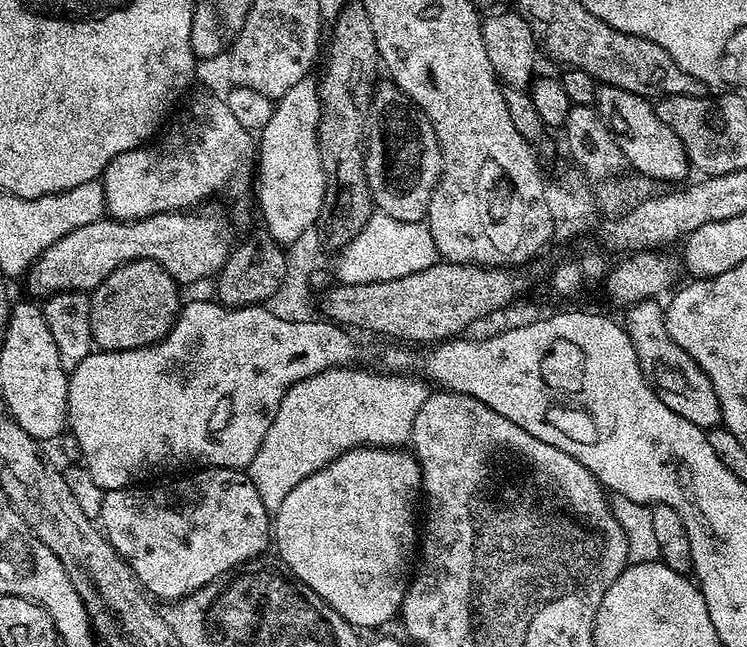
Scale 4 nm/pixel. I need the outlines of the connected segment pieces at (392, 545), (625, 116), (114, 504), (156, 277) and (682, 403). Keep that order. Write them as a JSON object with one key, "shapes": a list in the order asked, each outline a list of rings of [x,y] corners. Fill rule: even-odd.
{"shapes":[[[[371,446],[352,448],[338,458],[334,458],[334,462],[330,462],[322,470],[309,476],[300,477],[298,486],[294,486],[294,490],[290,490],[290,494],[286,494],[286,498],[282,498],[282,506],[275,509],[274,512],[274,548],[280,551],[281,558],[279,557],[279,559],[286,565],[288,571],[293,576],[297,576],[307,588],[314,590],[314,594],[322,597],[346,623],[357,630],[380,628],[383,624],[390,623],[392,619],[394,621],[397,619],[404,596],[408,592],[410,573],[413,571],[414,561],[418,556],[416,507],[419,504],[421,507],[423,487],[424,478],[420,463],[416,461],[416,457],[411,451],[400,446],[394,448],[374,448]]],[[[603,85],[596,93],[595,107],[604,125],[614,134],[620,147],[623,163],[636,172],[649,176],[652,180],[689,179],[690,165],[688,155],[674,130],[658,118],[653,101],[647,96],[630,94],[618,86]]],[[[201,467],[193,476],[184,476],[181,480],[172,480],[169,484],[152,484],[149,488],[136,488],[140,486],[129,486],[126,488],[109,488],[102,498],[101,512],[98,517],[99,527],[104,536],[114,546],[114,550],[123,560],[132,567],[132,572],[139,580],[141,588],[148,593],[149,597],[157,601],[175,602],[191,592],[196,592],[202,586],[214,582],[219,576],[226,576],[229,572],[255,561],[270,548],[270,509],[262,506],[262,498],[258,498],[258,490],[254,490],[254,482],[247,471],[239,468],[210,468]]],[[[131,260],[123,264],[91,293],[93,345],[105,352],[125,352],[158,343],[176,325],[182,307],[180,292],[182,288],[176,279],[153,260]]],[[[653,298],[627,309],[626,331],[638,354],[638,366],[658,398],[662,398],[662,402],[666,402],[666,406],[670,406],[674,414],[679,414],[686,418],[686,422],[694,422],[694,426],[705,430],[719,428],[722,417],[718,394],[714,394],[714,386],[710,378],[706,378],[702,366],[698,366],[698,362],[694,362],[694,358],[690,358],[690,354],[686,354],[686,350],[682,350],[682,346],[678,346],[674,338],[670,338],[670,330],[666,330],[664,317],[666,308],[660,303],[659,299]]]]}

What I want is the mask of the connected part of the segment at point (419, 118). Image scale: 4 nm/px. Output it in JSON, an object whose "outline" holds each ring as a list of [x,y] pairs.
{"outline":[[[391,82],[377,83],[368,111],[364,169],[372,203],[390,218],[421,223],[427,217],[430,198],[440,181],[442,150],[434,126],[423,110]]]}

